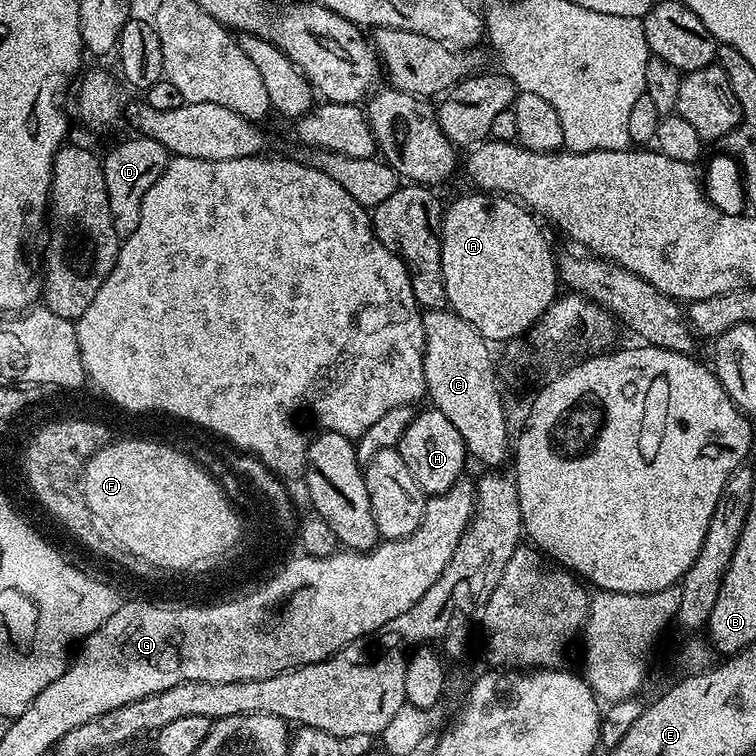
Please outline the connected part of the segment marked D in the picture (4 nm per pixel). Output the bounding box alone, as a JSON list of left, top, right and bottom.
[102,134,170,238]

